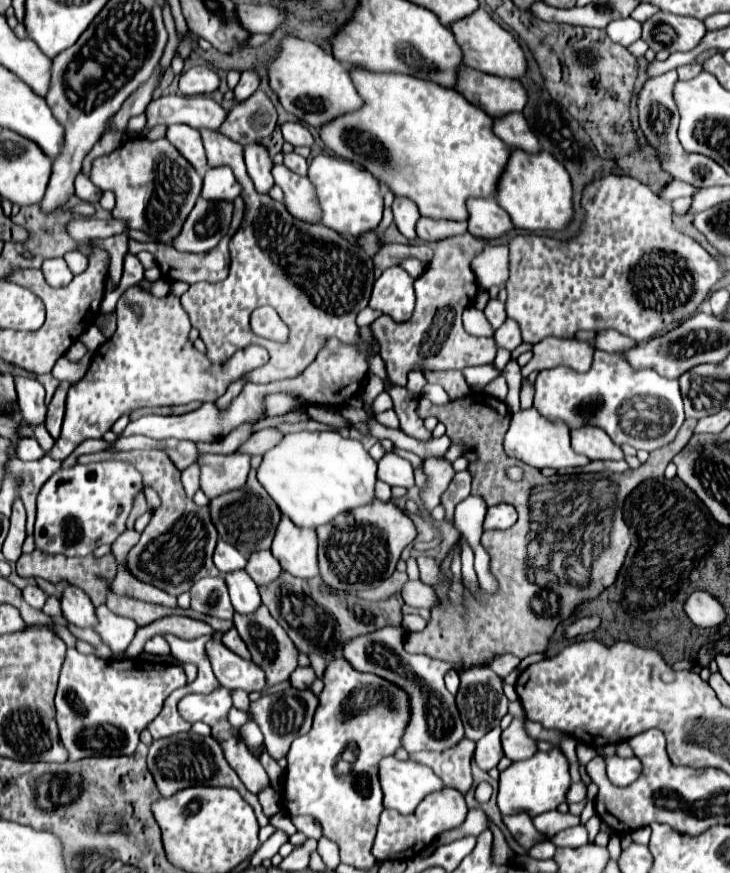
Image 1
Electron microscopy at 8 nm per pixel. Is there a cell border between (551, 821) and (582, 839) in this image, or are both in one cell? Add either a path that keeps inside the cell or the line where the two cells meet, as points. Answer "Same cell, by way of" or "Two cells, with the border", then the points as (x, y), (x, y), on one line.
Two cells, with the border (550, 839), (554, 838), (554, 836), (556, 836), (559, 832), (563, 830), (579, 826), (581, 824)

